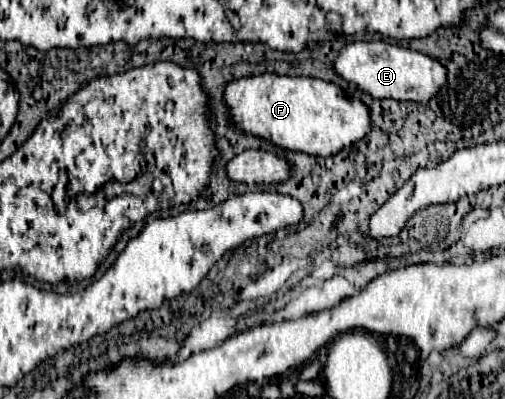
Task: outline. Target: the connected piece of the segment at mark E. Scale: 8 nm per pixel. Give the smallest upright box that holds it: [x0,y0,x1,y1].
[333,42,445,102]

